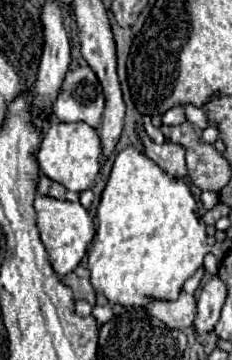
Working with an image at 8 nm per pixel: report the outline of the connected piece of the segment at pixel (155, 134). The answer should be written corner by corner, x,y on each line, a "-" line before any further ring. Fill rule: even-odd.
145,115
143,116
142,120
143,120
144,129
153,142
157,144
162,144
166,141
166,138
163,135
163,133
161,133
161,130
154,127
154,125
152,124
150,116

